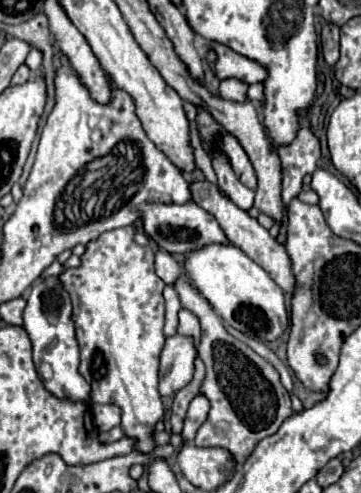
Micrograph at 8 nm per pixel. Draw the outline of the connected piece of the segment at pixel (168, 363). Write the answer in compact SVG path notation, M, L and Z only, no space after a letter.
M175 334L165 340L159 360L159 394L173 396L193 378L193 360L197 356L191 338Z

